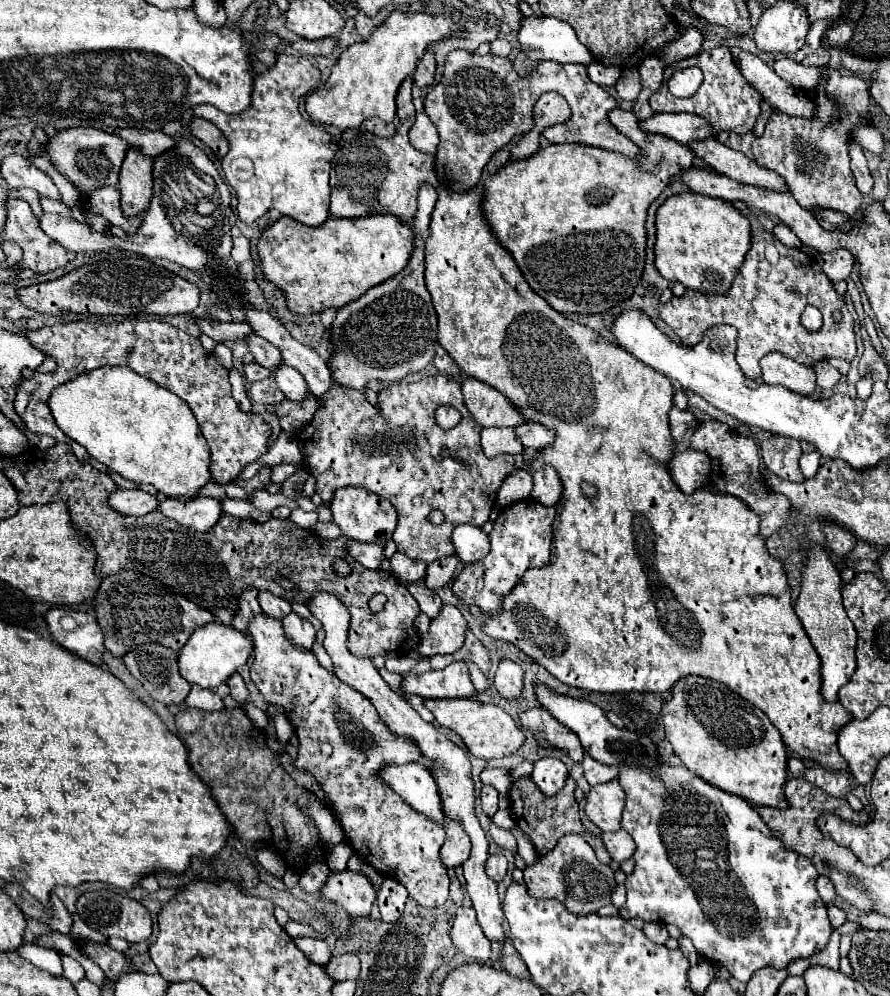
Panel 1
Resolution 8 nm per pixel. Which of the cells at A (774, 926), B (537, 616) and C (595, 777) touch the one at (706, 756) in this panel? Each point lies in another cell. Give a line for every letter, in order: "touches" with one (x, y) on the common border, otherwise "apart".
A: touches (720, 788)
B: touches (739, 696)
C: apart

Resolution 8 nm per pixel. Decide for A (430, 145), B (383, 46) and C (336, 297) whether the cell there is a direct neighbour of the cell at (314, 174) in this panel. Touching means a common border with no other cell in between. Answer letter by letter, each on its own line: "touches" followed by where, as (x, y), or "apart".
A: apart
B: touches (316, 122)
C: touches (305, 224)

